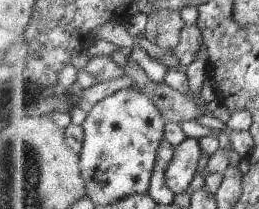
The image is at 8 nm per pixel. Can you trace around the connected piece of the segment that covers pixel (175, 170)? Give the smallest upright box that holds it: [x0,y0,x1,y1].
[167,138,205,193]

